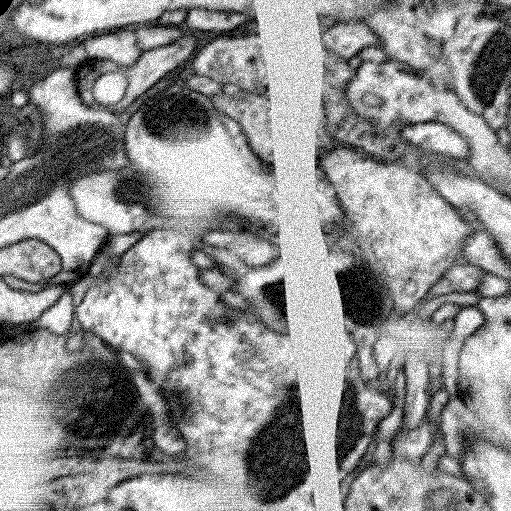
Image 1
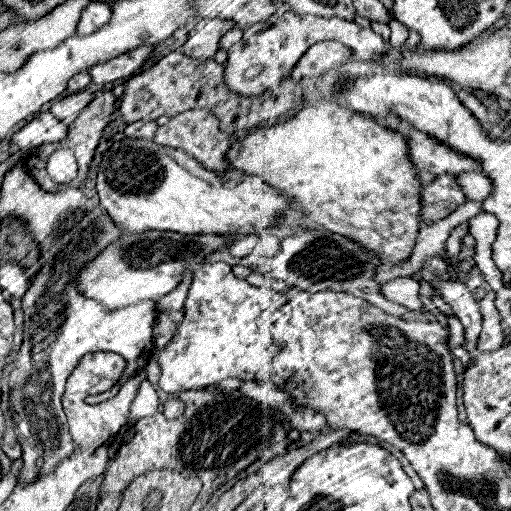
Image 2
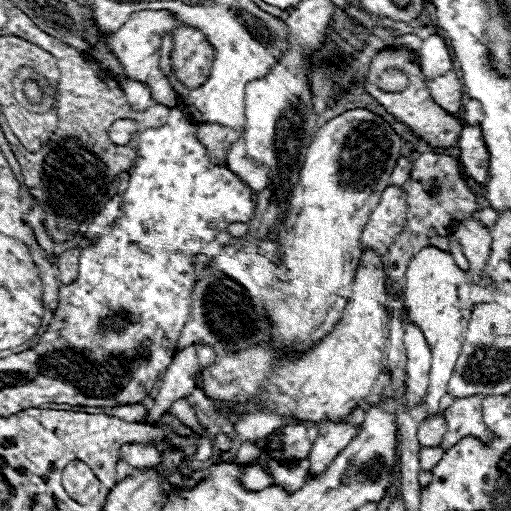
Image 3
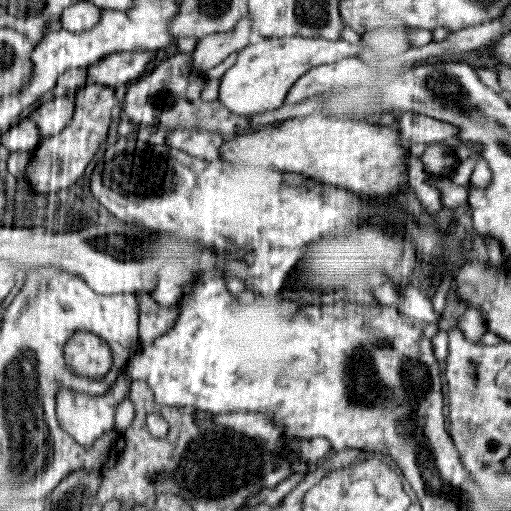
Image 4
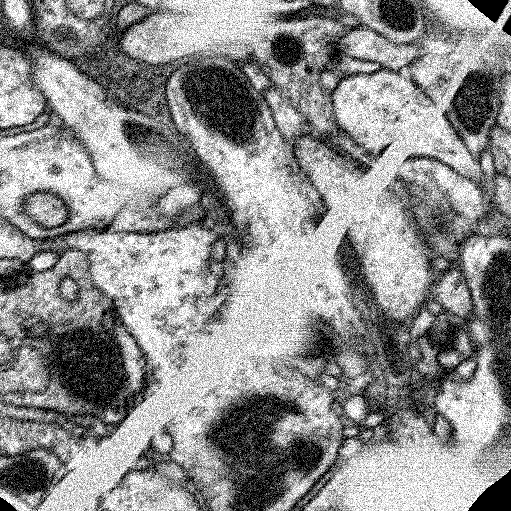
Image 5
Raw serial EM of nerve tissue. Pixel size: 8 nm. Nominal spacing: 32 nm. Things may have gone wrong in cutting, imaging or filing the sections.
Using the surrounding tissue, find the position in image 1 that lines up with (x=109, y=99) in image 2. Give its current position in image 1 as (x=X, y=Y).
(x=192, y=46)

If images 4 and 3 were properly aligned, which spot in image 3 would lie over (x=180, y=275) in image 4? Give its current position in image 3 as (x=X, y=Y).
(x=257, y=179)

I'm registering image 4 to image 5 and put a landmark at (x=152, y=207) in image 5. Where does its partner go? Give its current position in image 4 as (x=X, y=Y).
(x=156, y=301)

